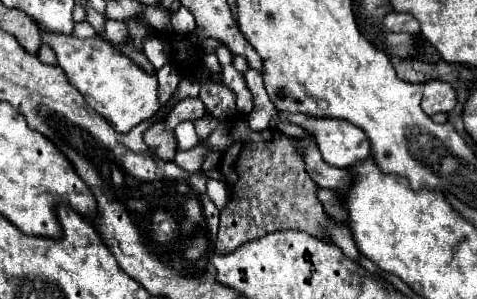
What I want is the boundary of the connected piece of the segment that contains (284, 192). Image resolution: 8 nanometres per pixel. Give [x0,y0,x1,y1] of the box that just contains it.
[215,114,335,252]

